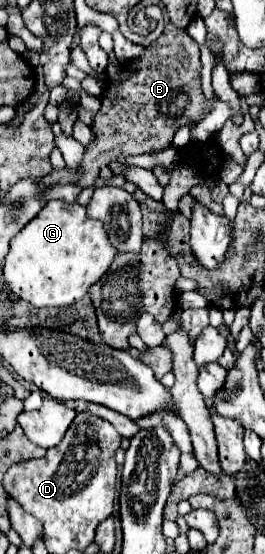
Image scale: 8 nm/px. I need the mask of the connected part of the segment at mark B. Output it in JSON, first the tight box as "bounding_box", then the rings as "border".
{"bounding_box":[40,17,206,187],"border":[[[164,17],[166,27],[164,33],[146,47],[146,51],[140,57],[134,57],[126,63],[120,65],[120,79],[118,81],[110,81],[106,85],[106,89],[102,91],[100,99],[102,99],[102,107],[94,117],[94,143],[90,143],[86,147],[84,153],[84,161],[80,163],[78,169],[54,169],[52,173],[48,173],[46,177],[40,179],[40,185],[54,185],[54,183],[74,183],[78,187],[92,187],[98,171],[102,165],[110,165],[110,161],[118,159],[120,153],[124,155],[142,155],[142,153],[152,153],[152,151],[162,151],[172,143],[174,133],[192,121],[202,121],[206,117],[204,111],[204,95],[200,89],[200,49],[198,43],[188,35],[186,29],[180,29],[176,25],[172,25],[168,21],[168,17]]]}

